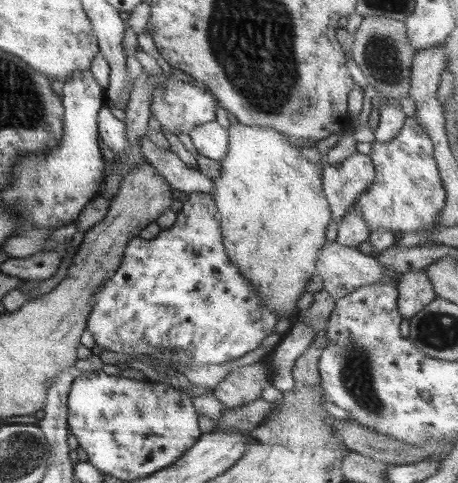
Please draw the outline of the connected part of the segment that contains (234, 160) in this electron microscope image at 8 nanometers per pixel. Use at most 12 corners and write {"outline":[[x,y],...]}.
{"outline":[[230,124],[222,241],[261,304],[296,319],[327,242],[317,166]]}

